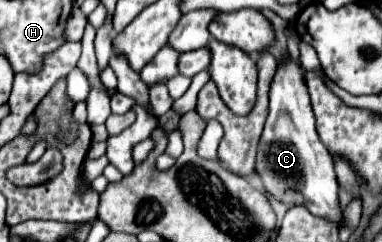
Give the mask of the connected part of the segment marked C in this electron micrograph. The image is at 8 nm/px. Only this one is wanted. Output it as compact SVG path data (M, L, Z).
M290 60L278 66L270 86L270 114L258 144L256 172L260 174L264 188L274 198L286 202L288 206L304 204L316 216L342 222L332 154L326 146L322 146L322 142L318 142L308 88L300 68Z

